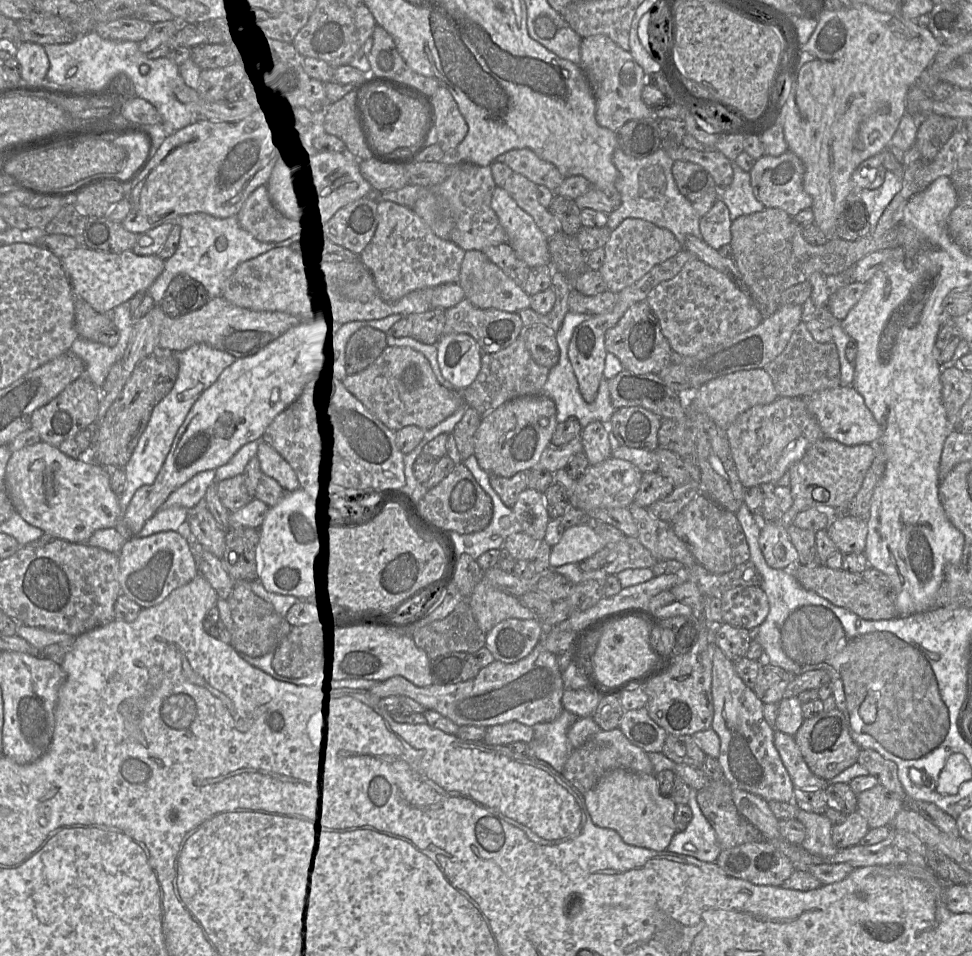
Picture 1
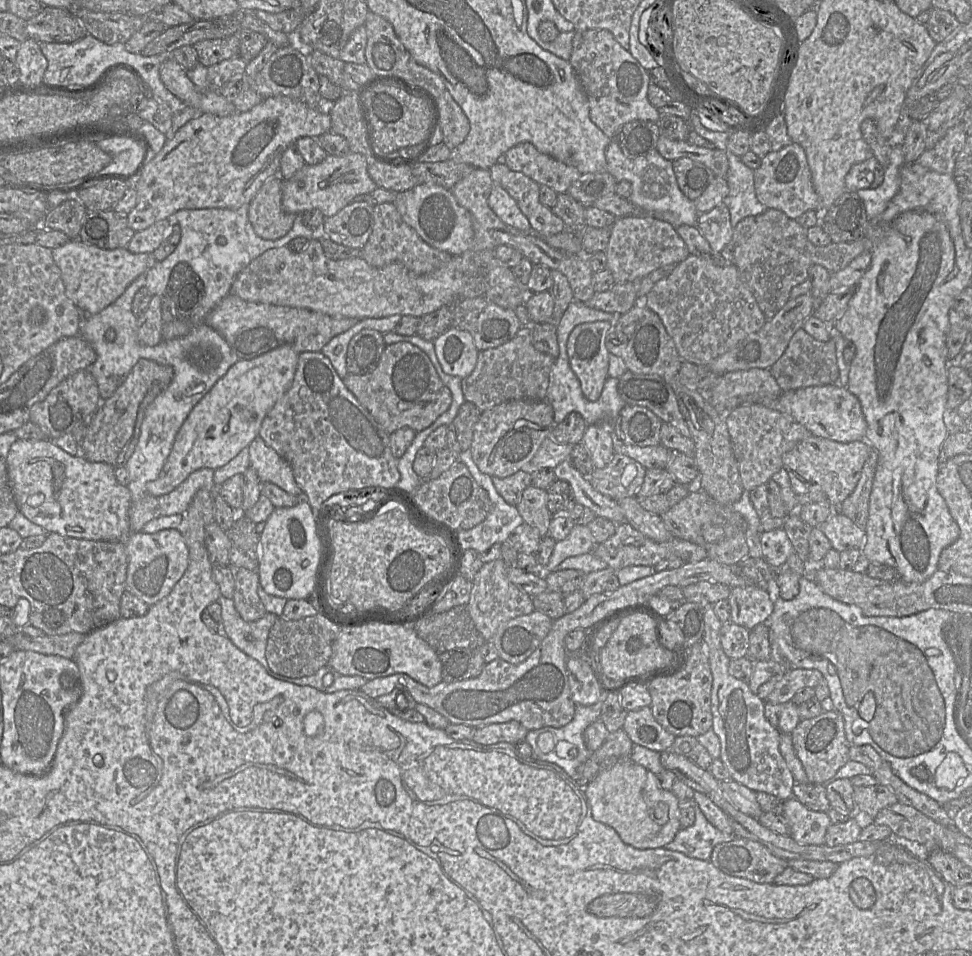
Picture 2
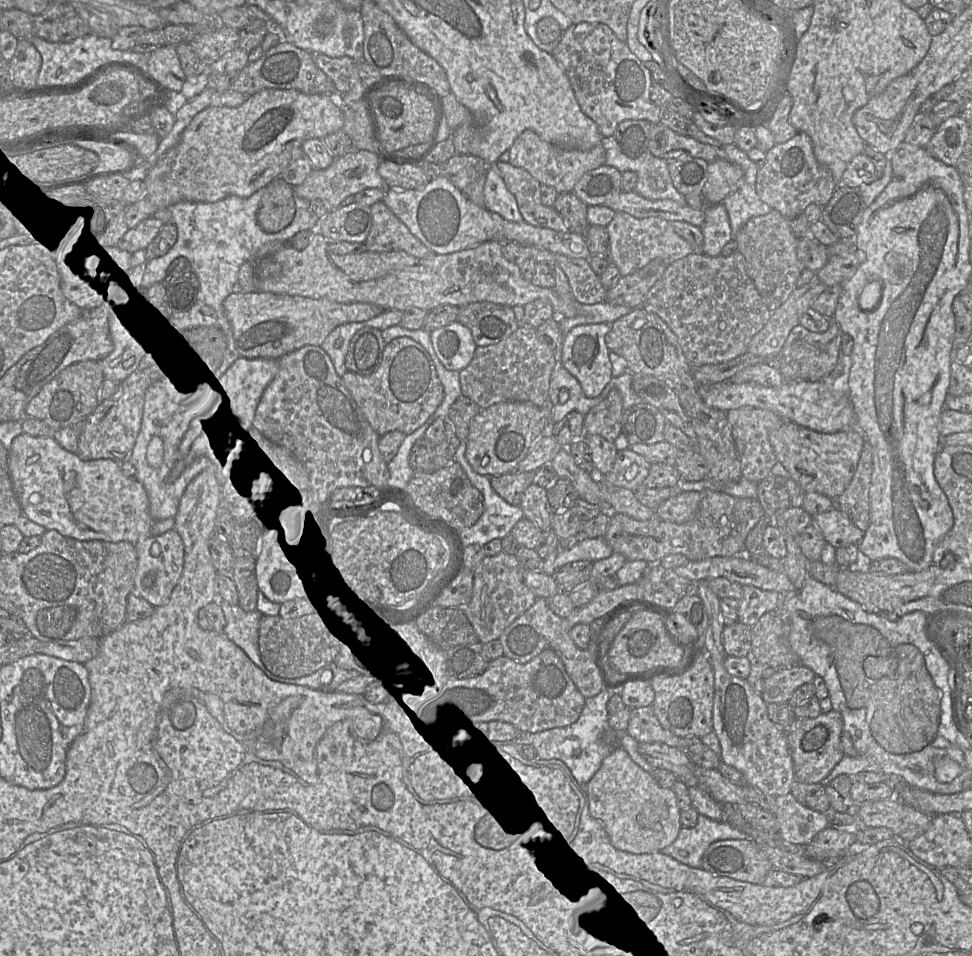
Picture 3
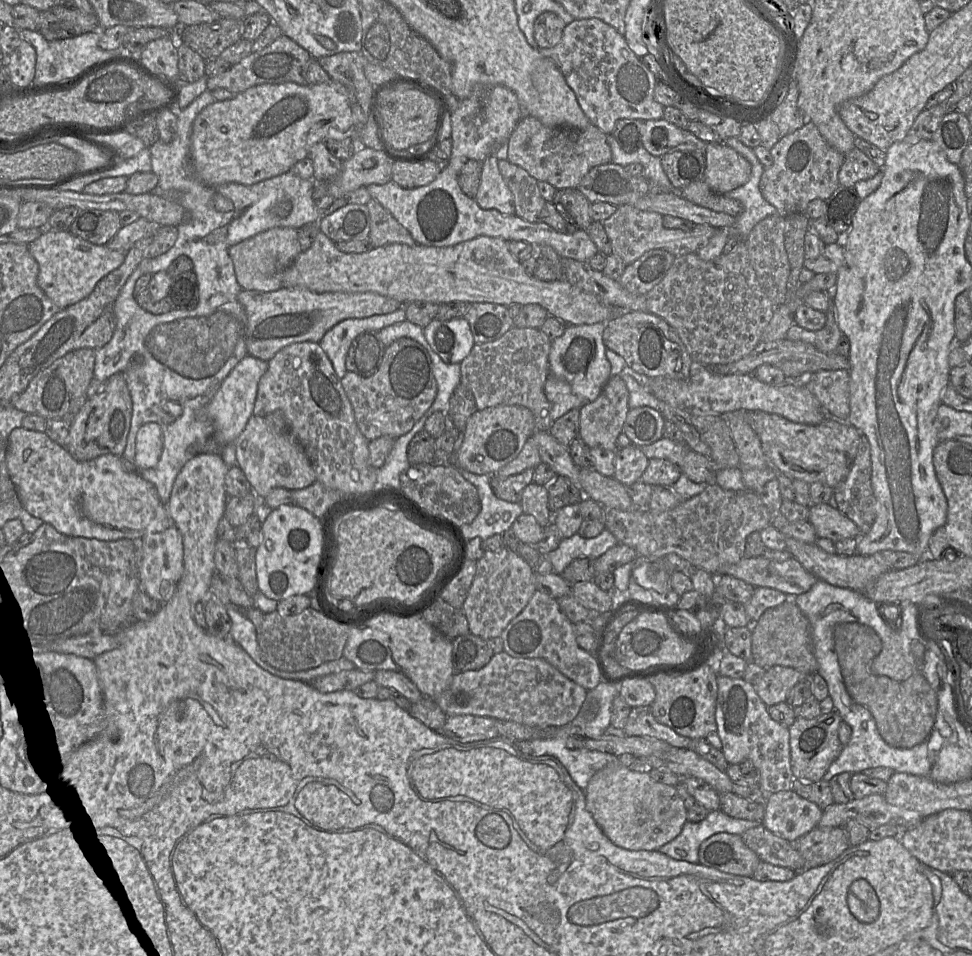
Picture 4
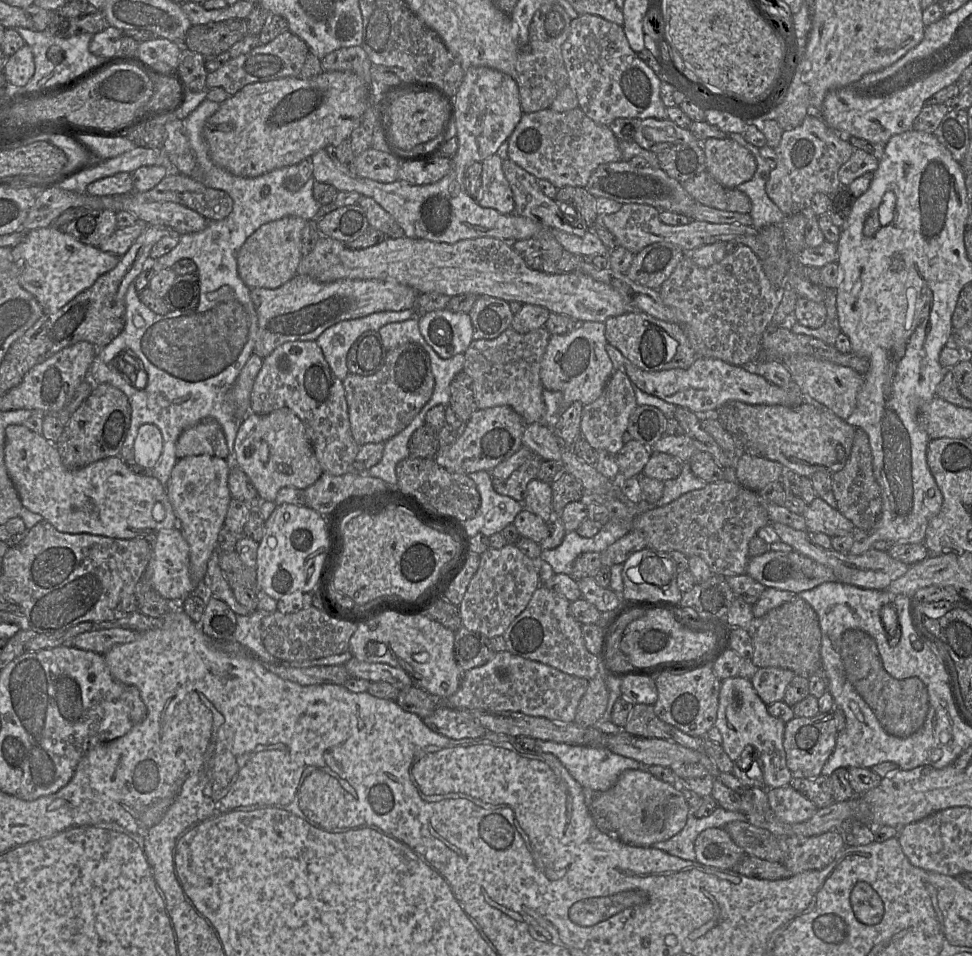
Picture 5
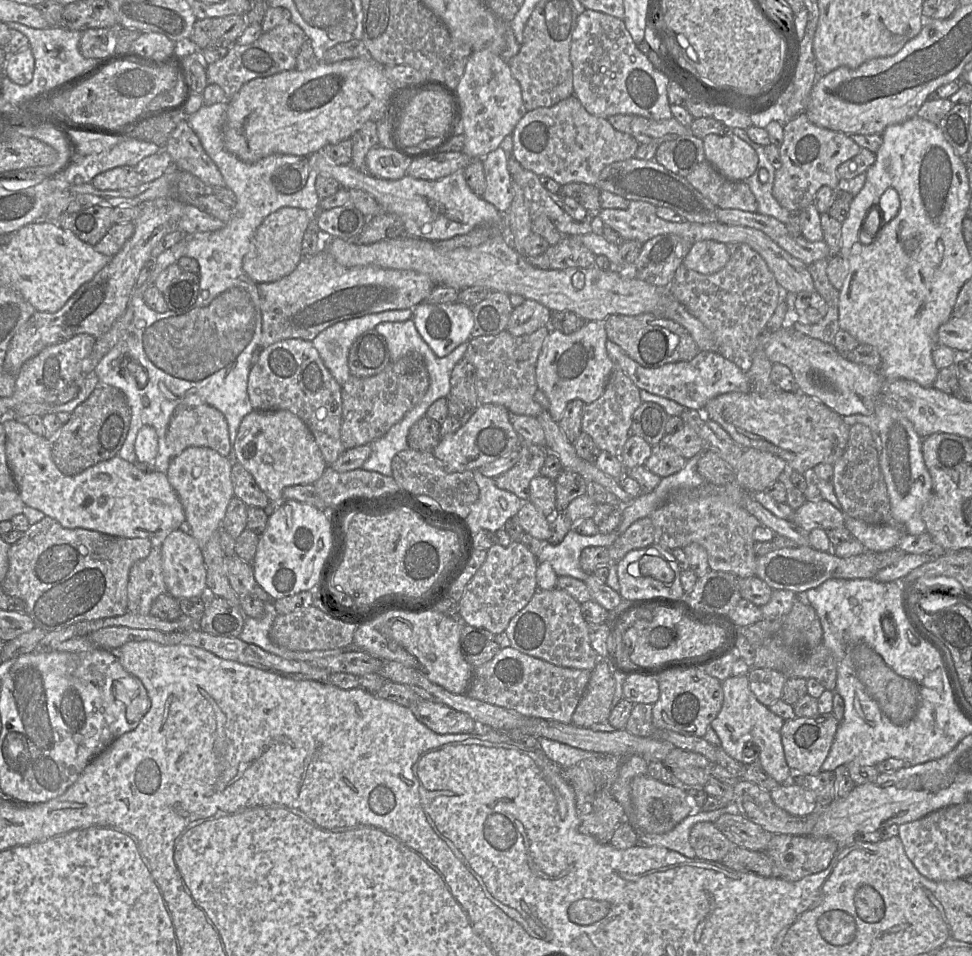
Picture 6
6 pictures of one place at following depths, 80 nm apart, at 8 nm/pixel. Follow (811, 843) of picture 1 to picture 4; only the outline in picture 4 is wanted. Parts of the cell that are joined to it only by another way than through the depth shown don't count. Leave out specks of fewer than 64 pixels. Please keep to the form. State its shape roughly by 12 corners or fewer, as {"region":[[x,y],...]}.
{"region":[[792,789],[767,796],[762,825],[790,843],[823,810]]}

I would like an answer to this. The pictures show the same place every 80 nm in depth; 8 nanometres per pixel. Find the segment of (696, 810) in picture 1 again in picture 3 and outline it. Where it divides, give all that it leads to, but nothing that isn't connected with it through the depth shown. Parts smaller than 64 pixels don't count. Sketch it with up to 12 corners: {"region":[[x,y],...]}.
{"region":[[699,814],[661,850],[691,867],[715,841],[750,839],[726,821]]}

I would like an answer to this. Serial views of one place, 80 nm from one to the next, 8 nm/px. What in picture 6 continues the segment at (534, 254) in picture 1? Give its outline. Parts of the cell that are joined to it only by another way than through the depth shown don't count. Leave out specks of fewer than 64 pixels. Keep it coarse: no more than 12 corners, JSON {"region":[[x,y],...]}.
{"region":[[501,147],[482,162],[481,197],[506,213],[513,201],[508,159]]}

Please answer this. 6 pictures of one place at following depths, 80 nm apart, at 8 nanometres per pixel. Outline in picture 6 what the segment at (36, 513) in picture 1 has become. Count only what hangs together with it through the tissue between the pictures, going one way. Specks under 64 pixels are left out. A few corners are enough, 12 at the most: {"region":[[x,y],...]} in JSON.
{"region":[[5,419],[26,506],[62,527],[152,545],[186,529],[166,473],[116,455],[76,476]]}

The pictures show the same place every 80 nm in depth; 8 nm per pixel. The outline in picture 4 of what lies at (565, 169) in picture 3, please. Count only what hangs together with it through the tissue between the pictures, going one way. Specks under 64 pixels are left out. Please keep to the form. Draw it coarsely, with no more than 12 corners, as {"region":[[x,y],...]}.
{"region":[[523,117],[507,160],[557,190],[612,162],[594,124],[556,129]]}

